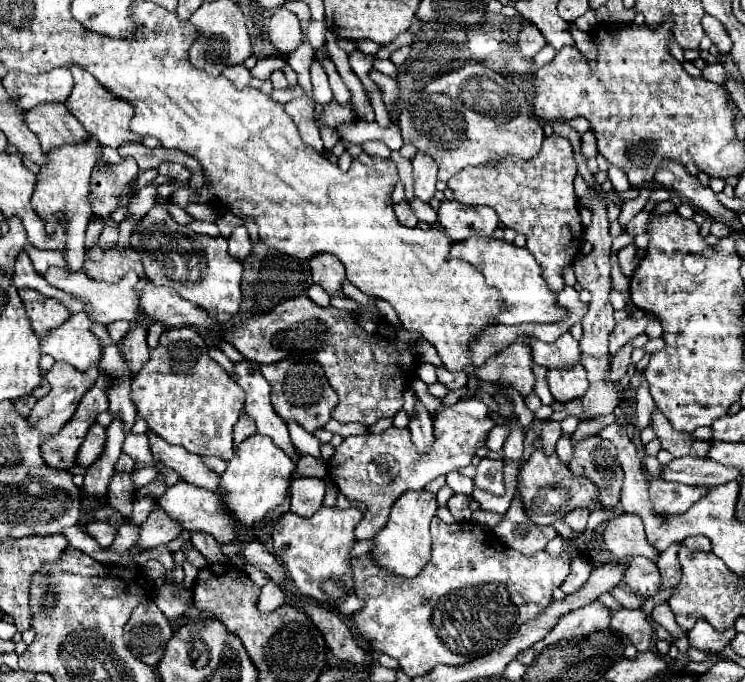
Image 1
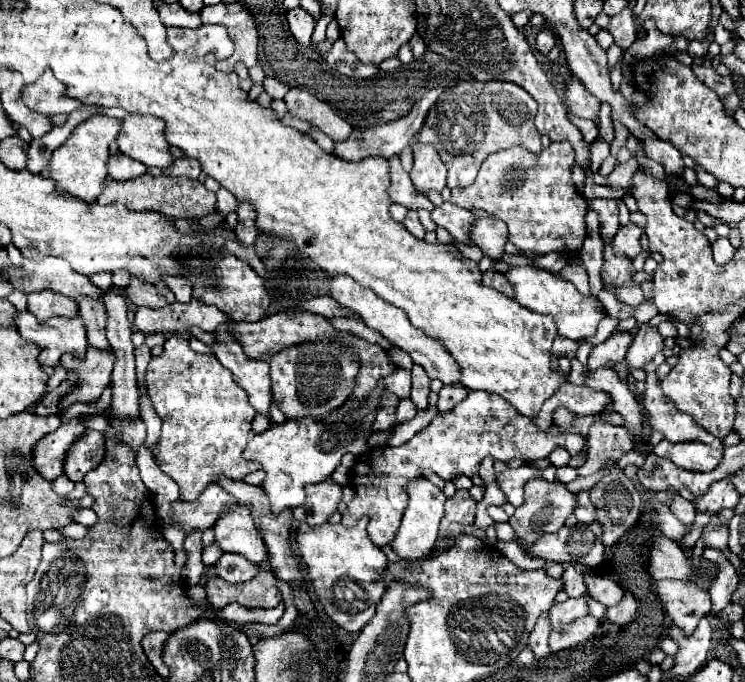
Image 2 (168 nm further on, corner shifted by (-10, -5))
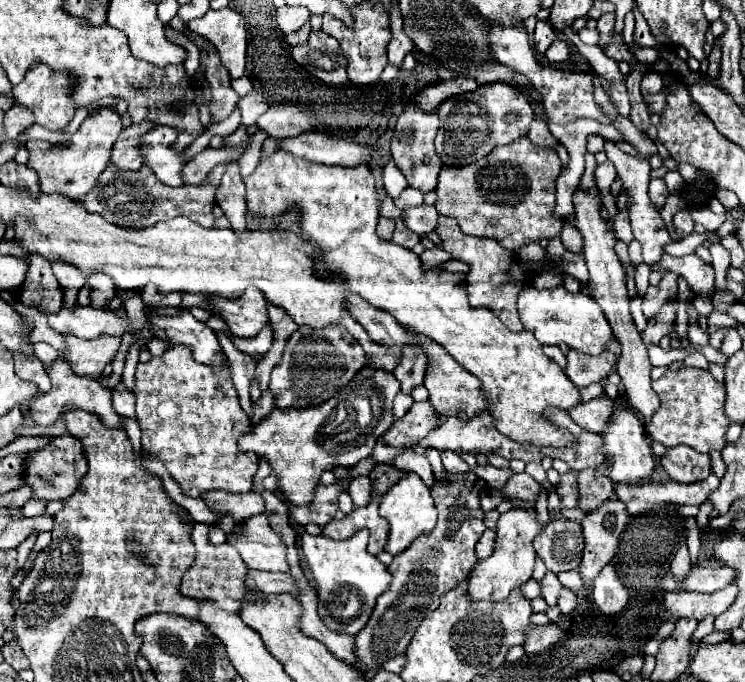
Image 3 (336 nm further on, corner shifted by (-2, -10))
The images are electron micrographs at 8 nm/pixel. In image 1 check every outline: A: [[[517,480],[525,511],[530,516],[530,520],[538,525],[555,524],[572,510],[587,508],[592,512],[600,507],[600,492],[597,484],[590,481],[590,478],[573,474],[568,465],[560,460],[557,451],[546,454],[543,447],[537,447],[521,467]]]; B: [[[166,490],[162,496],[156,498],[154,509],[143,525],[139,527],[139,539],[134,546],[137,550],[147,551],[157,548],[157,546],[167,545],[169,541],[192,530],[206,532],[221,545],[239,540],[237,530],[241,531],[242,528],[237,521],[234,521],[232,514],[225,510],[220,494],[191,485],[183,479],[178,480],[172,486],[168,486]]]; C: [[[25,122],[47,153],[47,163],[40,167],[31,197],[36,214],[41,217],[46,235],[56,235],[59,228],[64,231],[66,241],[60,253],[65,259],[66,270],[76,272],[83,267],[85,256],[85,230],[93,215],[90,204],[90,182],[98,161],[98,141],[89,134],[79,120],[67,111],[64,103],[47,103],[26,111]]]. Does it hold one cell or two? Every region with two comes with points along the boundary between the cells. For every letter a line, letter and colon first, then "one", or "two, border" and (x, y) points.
A: one
B: two, border (156, 505), (176, 521), (183, 532)
C: two, border (93, 137), (75, 144), (61, 145), (51, 149), (48, 153)

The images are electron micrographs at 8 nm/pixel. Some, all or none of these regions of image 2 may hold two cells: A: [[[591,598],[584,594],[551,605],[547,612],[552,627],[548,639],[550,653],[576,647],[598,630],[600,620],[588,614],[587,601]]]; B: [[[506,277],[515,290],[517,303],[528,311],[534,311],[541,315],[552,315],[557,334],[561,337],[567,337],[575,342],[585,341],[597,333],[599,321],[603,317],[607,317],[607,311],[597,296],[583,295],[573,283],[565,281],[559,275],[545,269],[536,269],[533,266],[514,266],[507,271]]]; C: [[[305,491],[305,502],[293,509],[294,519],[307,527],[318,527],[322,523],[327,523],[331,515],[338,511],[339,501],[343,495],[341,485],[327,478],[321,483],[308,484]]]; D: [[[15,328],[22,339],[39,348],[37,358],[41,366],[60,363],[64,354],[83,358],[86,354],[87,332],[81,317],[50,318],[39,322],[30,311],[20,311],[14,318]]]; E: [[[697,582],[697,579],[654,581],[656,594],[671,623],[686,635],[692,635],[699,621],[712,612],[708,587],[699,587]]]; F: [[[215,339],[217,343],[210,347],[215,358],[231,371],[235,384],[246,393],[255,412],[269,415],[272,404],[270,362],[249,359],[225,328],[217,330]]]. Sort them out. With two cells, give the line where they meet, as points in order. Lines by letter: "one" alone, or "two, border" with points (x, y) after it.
A: two, border (588, 614), (570, 622), (552, 630)
B: one
C: one
D: one
E: one
F: one

